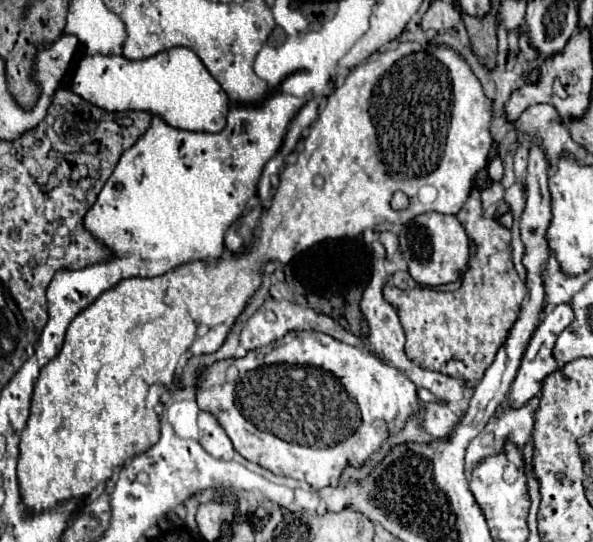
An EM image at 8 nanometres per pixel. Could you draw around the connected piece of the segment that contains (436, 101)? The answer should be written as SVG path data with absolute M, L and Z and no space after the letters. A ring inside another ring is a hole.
M400 42L396 50L388 50L384 52L378 60L366 60L362 64L358 64L356 68L352 68L352 72L348 74L344 86L336 88L332 96L326 99L326 106L320 112L316 124L310 128L308 138L304 140L304 150L298 154L296 162L292 166L286 166L284 172L280 174L280 186L272 198L272 206L262 214L260 218L260 236L256 242L250 242L248 246L244 246L244 250L240 254L232 254L230 258L222 258L216 262L204 262L204 260L196 260L196 262L188 262L182 266L176 266L174 270L162 274L162 276L154 276L154 278L124 278L120 280L114 288L106 290L96 302L92 302L86 310L82 310L72 324L68 326L68 334L64 338L64 346L58 352L58 356L54 360L50 360L38 376L36 388L34 388L34 402L32 402L32 410L30 410L30 418L28 424L20 436L20 460L18 460L18 482L20 482L20 490L22 490L22 500L24 504L34 510L48 510L58 506L60 502L74 498L74 496L88 496L94 488L98 488L100 484L104 484L114 468L126 464L130 458L134 458L136 454L148 450L152 444L158 442L160 438L160 418L156 414L156 404L160 402L164 392L174 392L180 388L180 376L184 366L188 364L188 360L192 356L200 356L200 354L212 354L216 352L228 338L236 318L244 312L248 300L254 296L254 292L260 288L262 284L262 272L264 272L264 264L276 260L282 264L288 264L298 252L312 248L318 242L324 240L336 240L336 238L350 238L350 236L360 236L366 228L374 228L382 222L390 222L390 224L408 224L412 218L424 214L424 212L440 212L440 214L458 214L458 210L464 206L472 186L474 186L474 178L480 170L484 170L488 166L488 154L492 148L492 136L490 136L490 120L492 120L492 102L484 96L482 86L478 82L478 78L472 74L470 66L452 50L452 48L444 48L444 46L426 46L422 48L416 42ZM422 186L434 186L436 188L436 200L428 206L422 204L418 198L418 190ZM396 190L402 190L408 198L410 198L410 206L402 212L396 212L390 208L390 200L392 194Z

